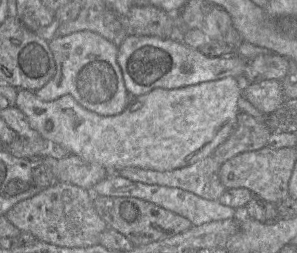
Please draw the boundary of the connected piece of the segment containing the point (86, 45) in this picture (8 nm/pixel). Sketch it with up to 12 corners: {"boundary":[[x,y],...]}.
{"boundary":[[92,31],[54,37],[44,101],[71,95],[102,116],[131,104],[118,46]]}

